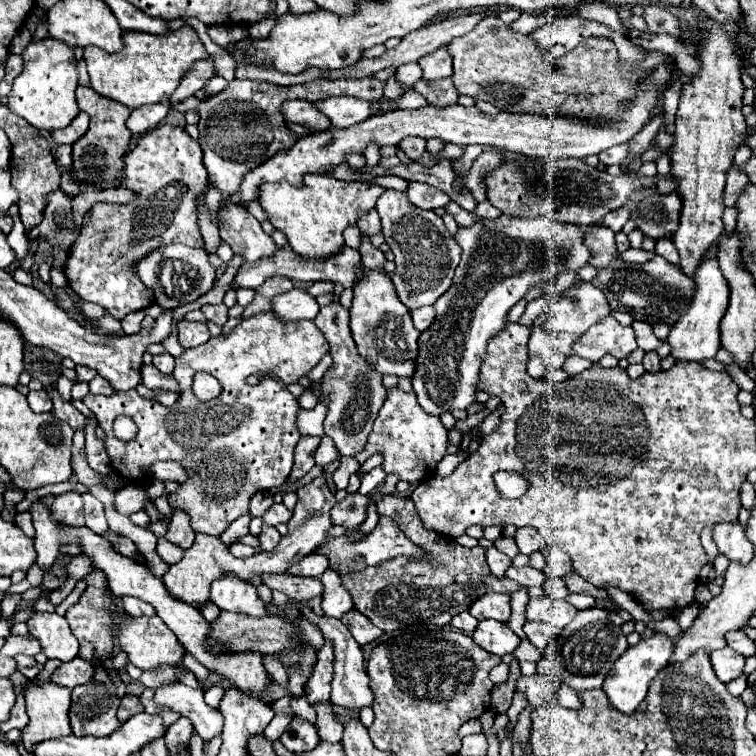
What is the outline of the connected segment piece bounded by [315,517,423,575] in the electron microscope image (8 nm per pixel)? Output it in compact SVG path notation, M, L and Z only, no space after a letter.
M379 517L377 527L359 541L351 541L347 535L333 537L333 539L327 539L319 549L315 549L315 553L325 555L329 559L329 569L335 569L339 575L347 575L347 573L353 573L353 571L363 571L369 565L377 565L377 563L393 559L397 555L409 555L409 557L421 557L423 555L423 551L417 545L413 545L403 535L403 531L397 527L397 523L389 517Z

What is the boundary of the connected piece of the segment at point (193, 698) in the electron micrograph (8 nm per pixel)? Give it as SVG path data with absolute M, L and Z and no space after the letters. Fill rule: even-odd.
M165 683L165 687L157 687L153 701L161 707L167 707L183 717L187 717L195 731L201 735L201 739L211 739L213 735L219 735L223 729L223 717L219 711L211 709L203 701L201 689L185 687L183 683Z

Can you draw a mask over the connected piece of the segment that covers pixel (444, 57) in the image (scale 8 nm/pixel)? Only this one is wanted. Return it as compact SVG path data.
M439 47L437 51L421 57L417 61L423 69L423 77L425 81L435 81L435 79L443 79L443 77L451 77L453 73L453 65L451 65L451 55L447 53L445 47Z

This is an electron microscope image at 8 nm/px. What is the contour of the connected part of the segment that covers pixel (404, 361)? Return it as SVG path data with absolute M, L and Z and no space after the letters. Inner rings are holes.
M365 269L365 275L367 277L361 279L353 289L351 307L351 331L357 351L377 373L411 379L417 365L417 339L421 333L413 327L409 309L399 301L391 277L383 271L369 269Z

